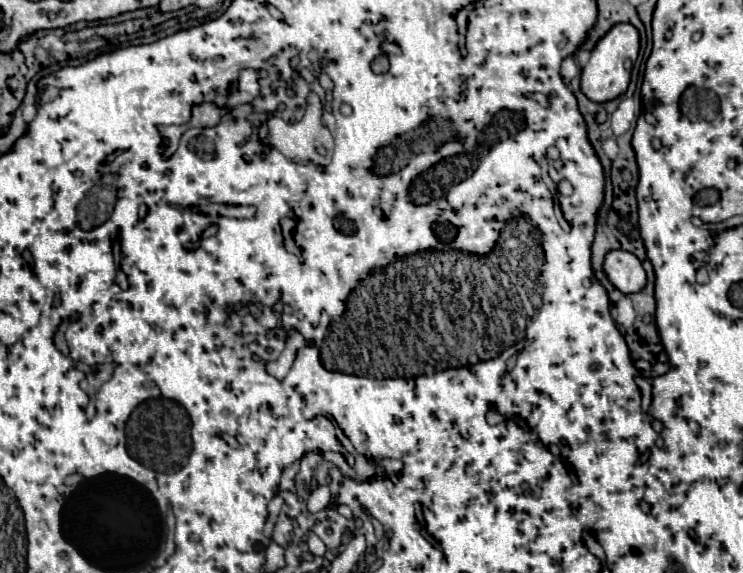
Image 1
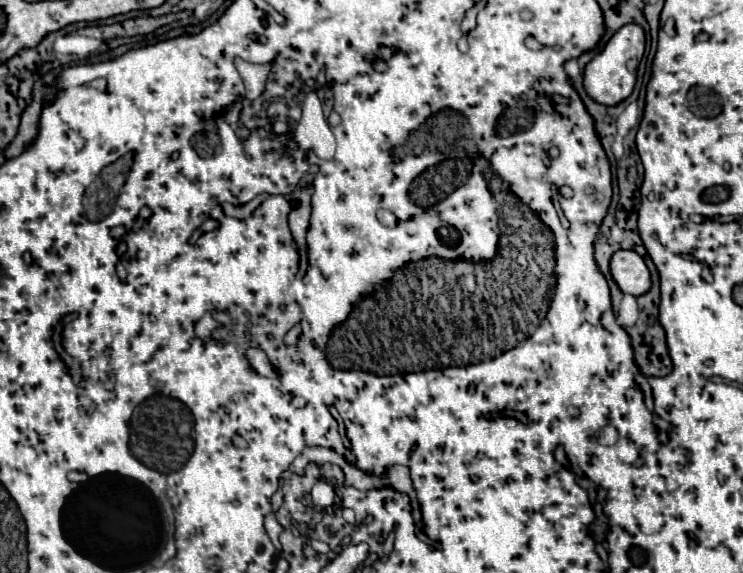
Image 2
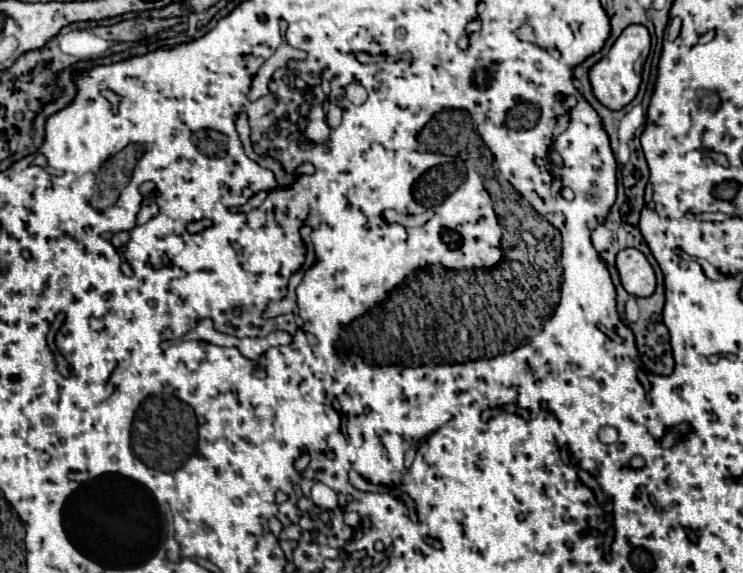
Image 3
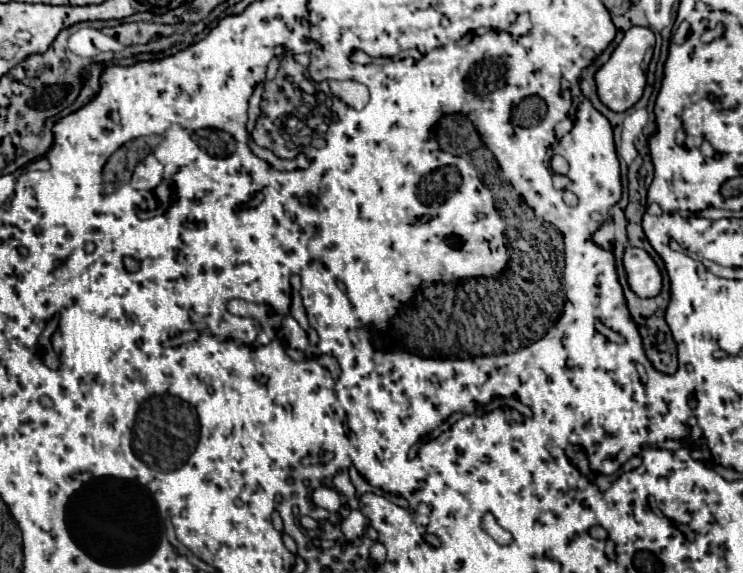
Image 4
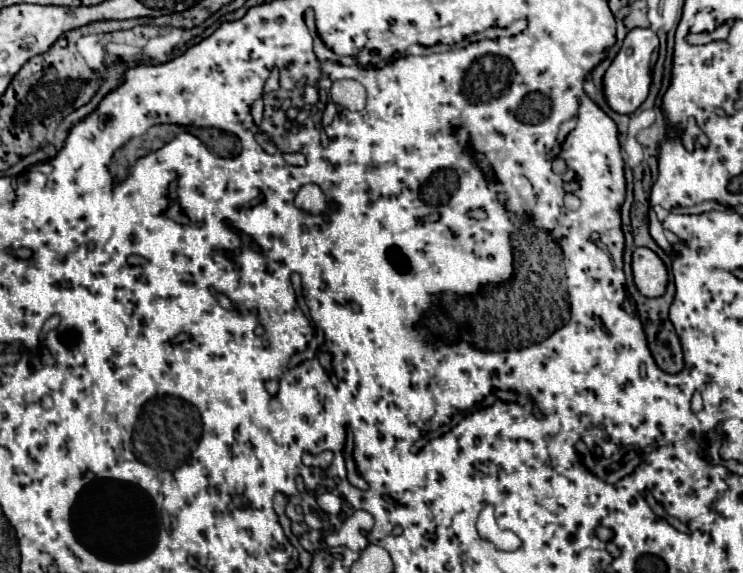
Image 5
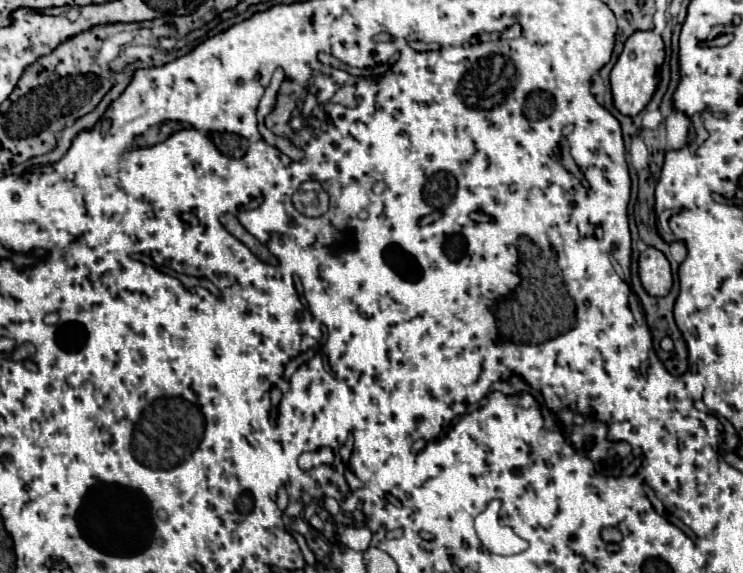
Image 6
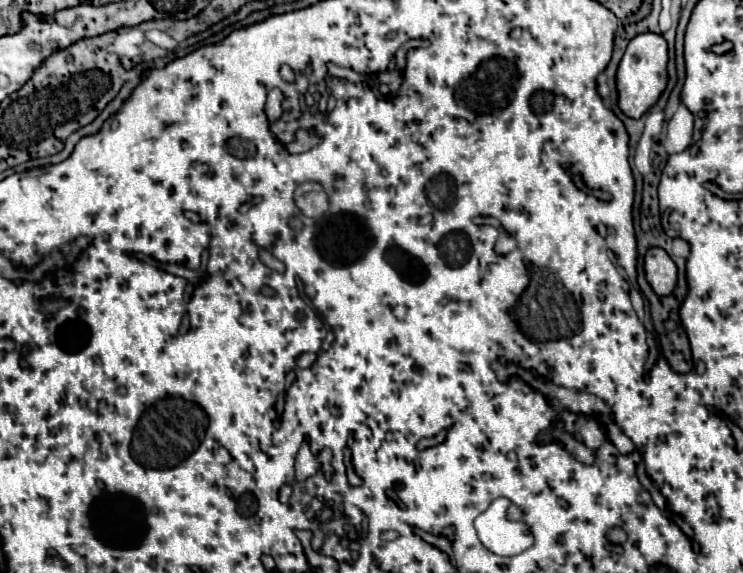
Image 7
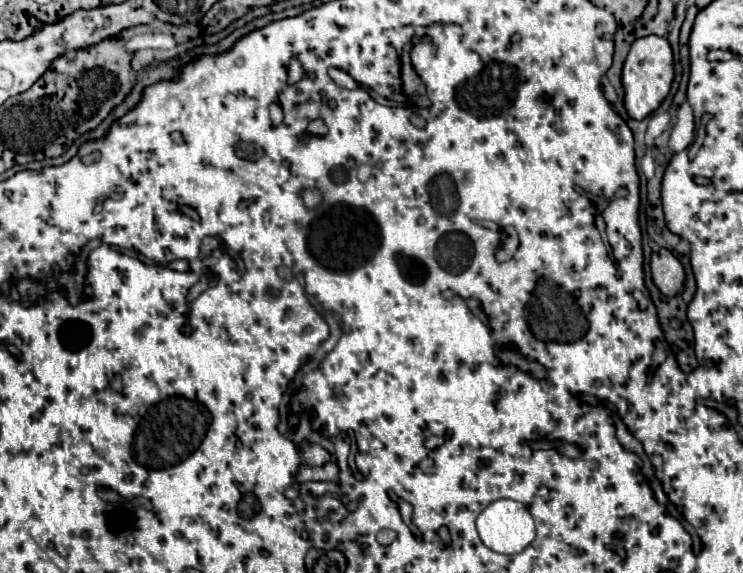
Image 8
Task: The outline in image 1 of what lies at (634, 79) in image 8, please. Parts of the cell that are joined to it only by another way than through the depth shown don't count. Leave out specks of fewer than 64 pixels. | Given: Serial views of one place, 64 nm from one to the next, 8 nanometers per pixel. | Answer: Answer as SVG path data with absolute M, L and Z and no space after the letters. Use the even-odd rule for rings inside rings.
M616 24L616 28L612 28L612 32L608 32L608 36L604 36L588 64L582 68L582 92L592 100L592 102L608 102L614 100L618 96L622 96L630 84L630 72L626 70L626 60L628 58L636 58L640 52L640 34L632 24Z

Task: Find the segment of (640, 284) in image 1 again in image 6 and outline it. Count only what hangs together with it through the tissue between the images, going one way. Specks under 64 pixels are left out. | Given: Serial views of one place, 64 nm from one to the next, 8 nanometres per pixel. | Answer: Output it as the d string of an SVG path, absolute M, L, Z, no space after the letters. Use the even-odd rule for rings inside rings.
M646 248L640 254L640 280L650 296L666 296L672 288L672 268L666 256L656 248Z

